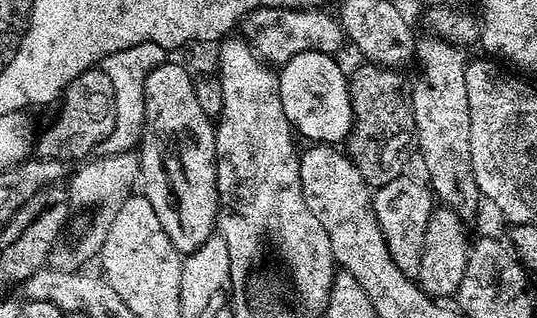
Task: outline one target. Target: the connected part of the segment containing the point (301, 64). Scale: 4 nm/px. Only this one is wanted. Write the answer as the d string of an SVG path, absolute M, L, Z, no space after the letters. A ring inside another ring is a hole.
M303 52L294 54L294 58L290 58L290 62L286 62L279 69L282 110L286 110L286 118L292 123L293 129L299 135L301 132L308 142L336 146L347 141L348 133L352 130L354 117L348 93L348 76L340 69L340 64L336 59L335 55L327 52Z

